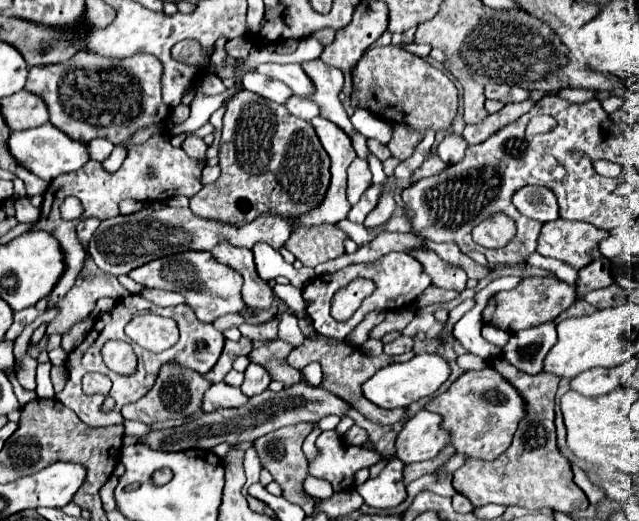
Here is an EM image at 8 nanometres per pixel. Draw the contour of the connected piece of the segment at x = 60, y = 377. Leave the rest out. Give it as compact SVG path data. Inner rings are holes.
M53 365L50 377L52 377L52 383L54 383L54 391L58 393L58 391L62 391L65 387L68 372L64 366Z

